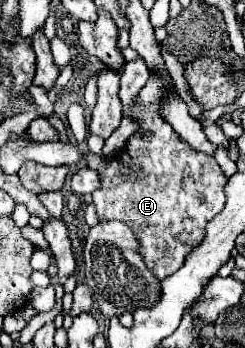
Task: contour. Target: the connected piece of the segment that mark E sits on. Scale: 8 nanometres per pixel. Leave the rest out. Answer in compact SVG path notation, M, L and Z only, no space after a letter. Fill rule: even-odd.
M159 74L159 82L151 76L143 92L139 92L139 104L131 108L131 118L139 120L141 130L131 136L125 152L109 158L107 164L101 164L91 152L85 153L88 167L101 176L101 188L93 192L99 220L125 222L139 240L145 264L159 280L183 266L183 252L199 246L205 236L205 224L225 206L223 188L227 184L217 160L179 140L175 130L155 112L155 96L159 96L159 88L167 88L167 80L169 74ZM143 132L149 132L149 138L141 138Z

